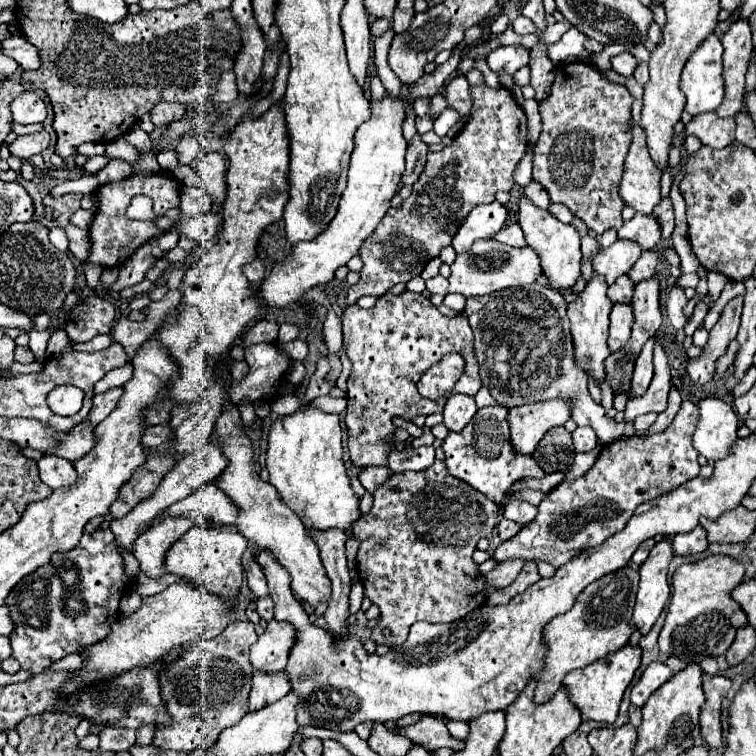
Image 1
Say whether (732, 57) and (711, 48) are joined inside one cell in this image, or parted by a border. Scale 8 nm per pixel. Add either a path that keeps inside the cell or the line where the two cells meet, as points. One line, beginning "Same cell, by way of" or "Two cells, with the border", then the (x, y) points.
Two cells, with the border (714, 113), (714, 111), (717, 110), (719, 106), (721, 106), (725, 99), (725, 81), (722, 59), (724, 48), (720, 40)

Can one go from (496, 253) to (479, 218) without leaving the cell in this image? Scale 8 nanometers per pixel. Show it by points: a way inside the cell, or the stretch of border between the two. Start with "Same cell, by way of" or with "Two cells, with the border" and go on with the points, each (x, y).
Two cells, with the border (456, 255), (464, 254), (465, 252), (472, 250), (473, 244), (476, 241), (494, 239)

